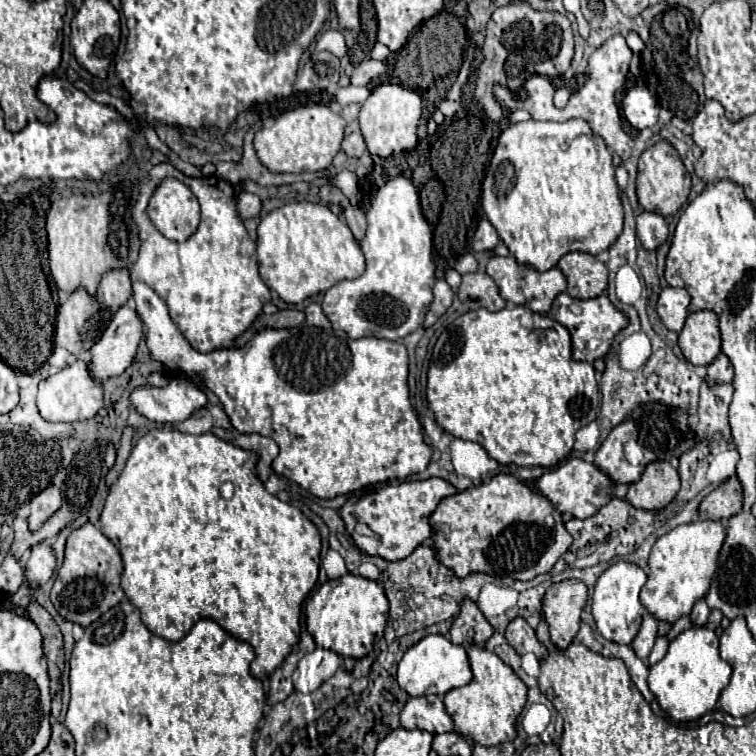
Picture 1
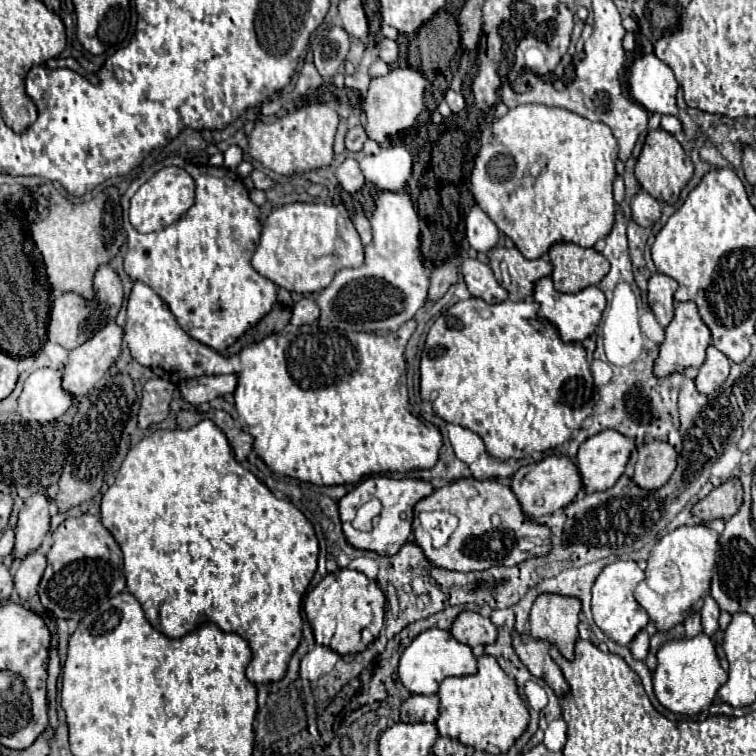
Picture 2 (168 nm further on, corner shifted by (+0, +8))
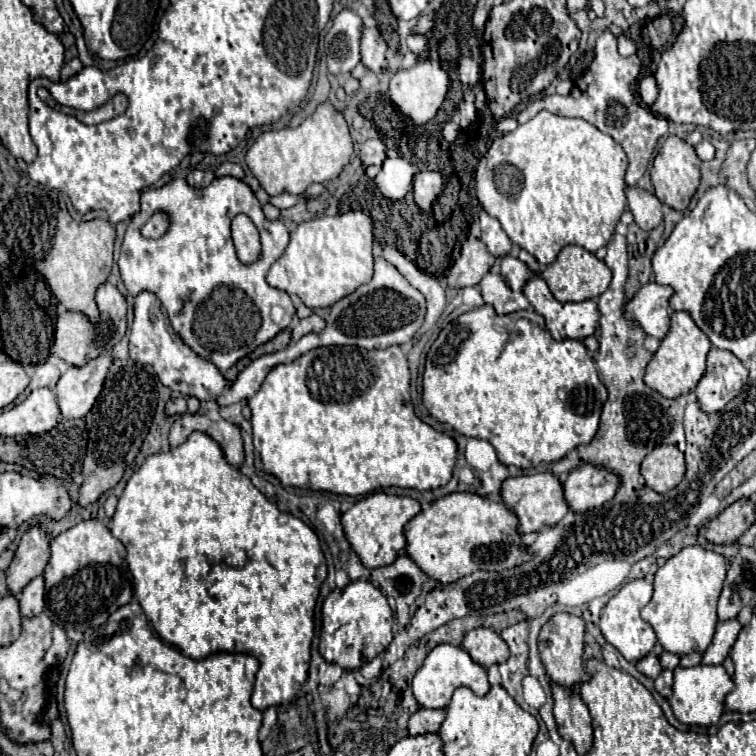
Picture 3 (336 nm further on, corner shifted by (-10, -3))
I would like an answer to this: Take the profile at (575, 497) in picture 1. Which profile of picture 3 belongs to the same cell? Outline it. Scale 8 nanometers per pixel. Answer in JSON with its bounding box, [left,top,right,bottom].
[502,472,568,532]

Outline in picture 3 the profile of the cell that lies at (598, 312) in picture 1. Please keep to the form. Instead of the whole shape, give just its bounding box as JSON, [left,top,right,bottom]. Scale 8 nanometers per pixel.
[524,278,600,340]

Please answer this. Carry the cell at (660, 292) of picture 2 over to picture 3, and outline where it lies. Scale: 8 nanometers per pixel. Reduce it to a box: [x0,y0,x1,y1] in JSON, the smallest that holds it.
[626,282,674,340]

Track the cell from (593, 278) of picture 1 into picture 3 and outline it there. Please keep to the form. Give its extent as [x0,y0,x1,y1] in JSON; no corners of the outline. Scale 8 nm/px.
[542,244,612,302]

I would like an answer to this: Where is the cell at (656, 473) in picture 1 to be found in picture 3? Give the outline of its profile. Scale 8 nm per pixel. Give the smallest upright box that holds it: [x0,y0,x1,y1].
[642,446,684,494]

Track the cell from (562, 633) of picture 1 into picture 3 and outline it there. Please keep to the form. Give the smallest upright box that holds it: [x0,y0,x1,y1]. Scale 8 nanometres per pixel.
[538,612,590,688]

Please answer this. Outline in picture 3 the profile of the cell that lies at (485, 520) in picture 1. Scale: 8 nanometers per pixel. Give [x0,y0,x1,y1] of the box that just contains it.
[404,492,534,582]

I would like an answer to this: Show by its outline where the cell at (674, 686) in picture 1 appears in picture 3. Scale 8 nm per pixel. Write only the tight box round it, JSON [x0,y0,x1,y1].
[668,664,734,726]

